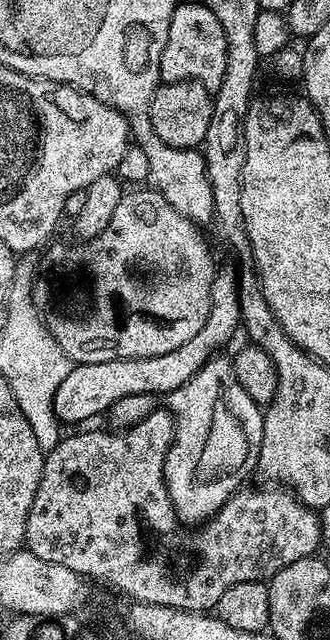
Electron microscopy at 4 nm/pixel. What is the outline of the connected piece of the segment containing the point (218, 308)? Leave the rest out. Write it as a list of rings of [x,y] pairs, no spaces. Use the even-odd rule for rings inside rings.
[[[236,266],[225,267],[216,272],[211,285],[211,309],[207,321],[203,325],[203,329],[199,329],[199,333],[195,333],[195,337],[191,337],[191,341],[187,341],[183,345],[179,345],[179,349],[171,349],[171,353],[163,353],[155,357],[135,357],[134,359],[116,359],[115,361],[95,361],[94,363],[78,363],[70,366],[67,377],[63,377],[63,382],[59,385],[59,389],[55,389],[55,397],[53,398],[53,412],[57,414],[58,420],[62,424],[65,423],[81,423],[77,425],[85,425],[88,419],[93,419],[96,415],[104,416],[110,407],[113,407],[120,399],[128,399],[130,397],[168,397],[175,389],[179,389],[179,385],[187,385],[187,381],[191,377],[195,377],[195,373],[199,373],[199,369],[208,359],[212,359],[214,355],[222,350],[221,346],[232,337],[241,327],[241,310],[239,309],[239,271]]]

